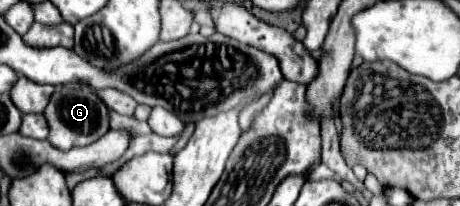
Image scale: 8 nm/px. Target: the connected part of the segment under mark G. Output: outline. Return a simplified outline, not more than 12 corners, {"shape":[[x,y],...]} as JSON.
{"shape":[[56,87],[44,115],[56,149],[90,145],[110,129],[94,91]]}

